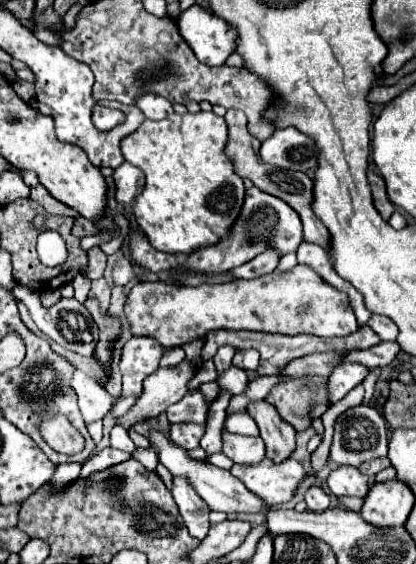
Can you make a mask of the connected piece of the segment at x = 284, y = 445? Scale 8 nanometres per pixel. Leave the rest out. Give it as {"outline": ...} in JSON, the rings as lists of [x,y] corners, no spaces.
{"outline":[[[252,402],[246,412],[256,420],[260,436],[266,444],[266,458],[272,462],[284,462],[296,450],[296,430],[278,418],[278,412],[268,402]]]}

